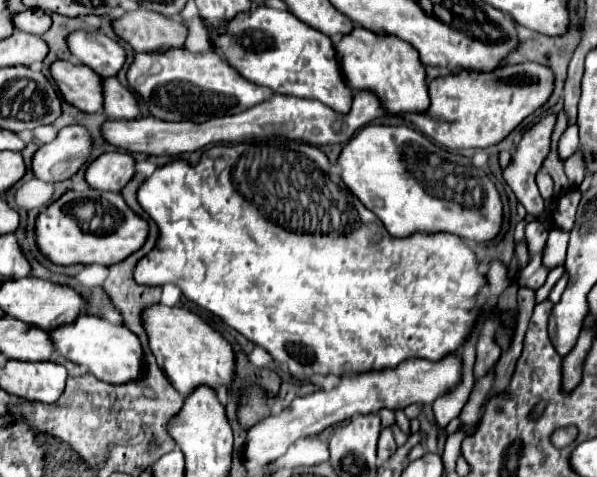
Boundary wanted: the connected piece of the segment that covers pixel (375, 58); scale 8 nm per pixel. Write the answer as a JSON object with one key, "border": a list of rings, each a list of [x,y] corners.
{"border":[[[354,28],[336,44],[338,62],[342,66],[346,84],[356,92],[368,90],[378,96],[386,114],[422,114],[430,106],[426,70],[412,46],[400,38],[376,36],[370,30]]]}

